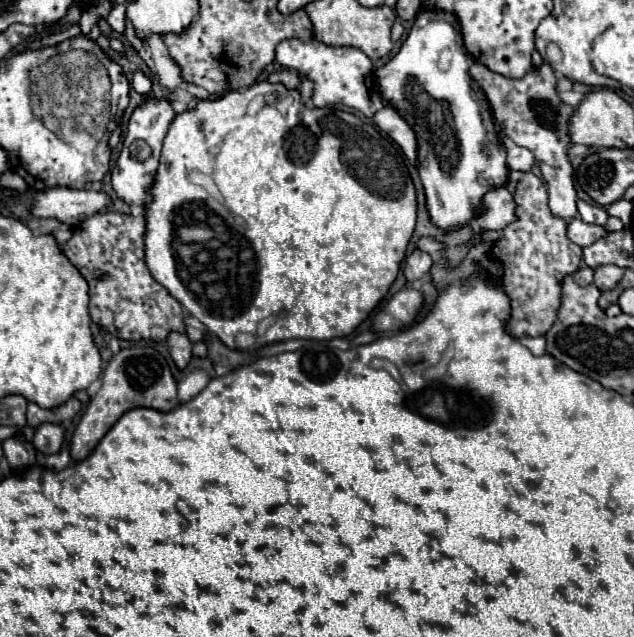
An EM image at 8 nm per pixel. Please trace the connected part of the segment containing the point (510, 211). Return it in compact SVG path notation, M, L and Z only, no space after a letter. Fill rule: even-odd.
M505 187L489 191L483 199L483 213L475 219L475 225L479 229L499 231L499 229L505 229L511 221L517 221L515 201L511 193Z

